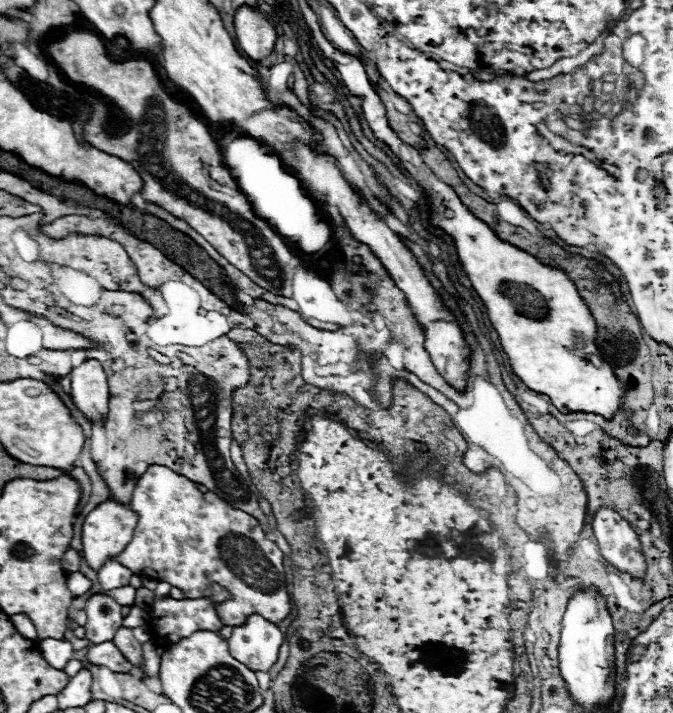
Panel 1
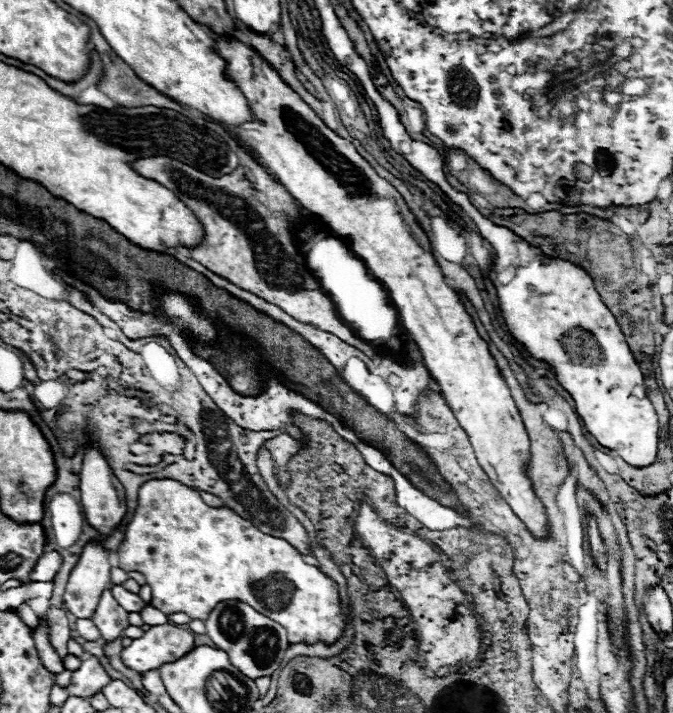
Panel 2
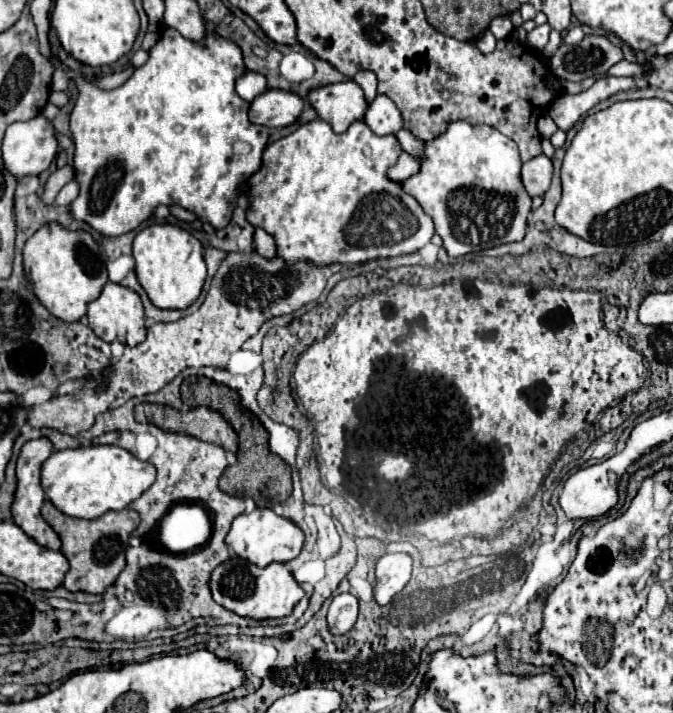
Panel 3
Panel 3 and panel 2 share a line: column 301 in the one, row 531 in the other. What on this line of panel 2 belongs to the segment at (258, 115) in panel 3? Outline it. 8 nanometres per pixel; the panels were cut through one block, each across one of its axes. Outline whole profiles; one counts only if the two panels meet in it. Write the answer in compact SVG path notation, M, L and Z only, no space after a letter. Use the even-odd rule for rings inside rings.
M84 450L84 462L82 462L82 474L80 474L80 494L82 494L80 504L82 504L88 524L94 530L98 530L102 538L110 536L116 530L116 526L122 522L122 518L126 516L128 508L126 508L126 494L124 494L122 484L110 472L104 456L98 454L98 450Z

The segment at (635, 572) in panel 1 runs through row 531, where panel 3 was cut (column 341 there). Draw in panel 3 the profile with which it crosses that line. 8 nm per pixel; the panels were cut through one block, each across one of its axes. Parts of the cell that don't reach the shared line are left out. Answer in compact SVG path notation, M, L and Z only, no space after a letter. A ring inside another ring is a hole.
M350 592L334 596L328 610L328 628L332 634L348 632L358 618L358 598Z

